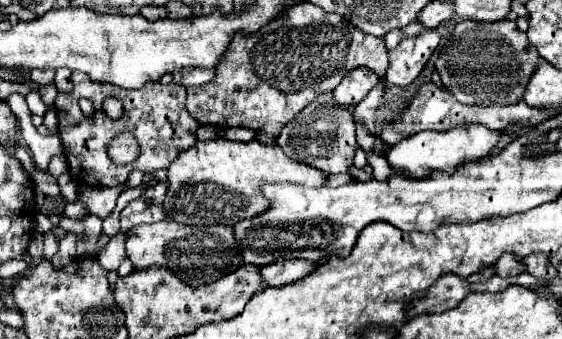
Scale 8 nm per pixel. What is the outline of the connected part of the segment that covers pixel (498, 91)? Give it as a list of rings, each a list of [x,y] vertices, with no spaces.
[[[463,20],[455,26],[447,44],[439,50],[435,68],[441,82],[455,94],[461,104],[517,104],[523,98],[525,86],[537,68],[539,54],[529,44],[527,34],[515,22],[471,22]]]

